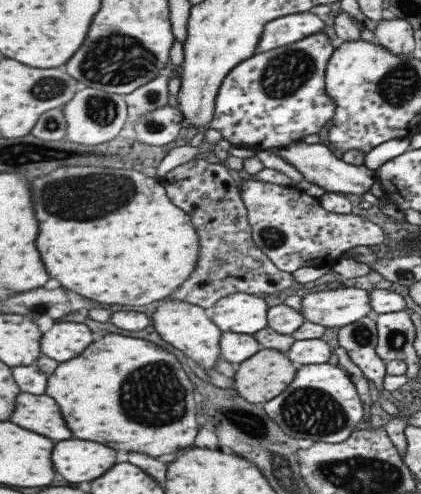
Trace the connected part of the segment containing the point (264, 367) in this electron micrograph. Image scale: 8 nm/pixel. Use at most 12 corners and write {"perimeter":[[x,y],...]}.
{"perimeter":[[261,349],[233,374],[232,388],[266,403],[290,386],[295,368]]}

